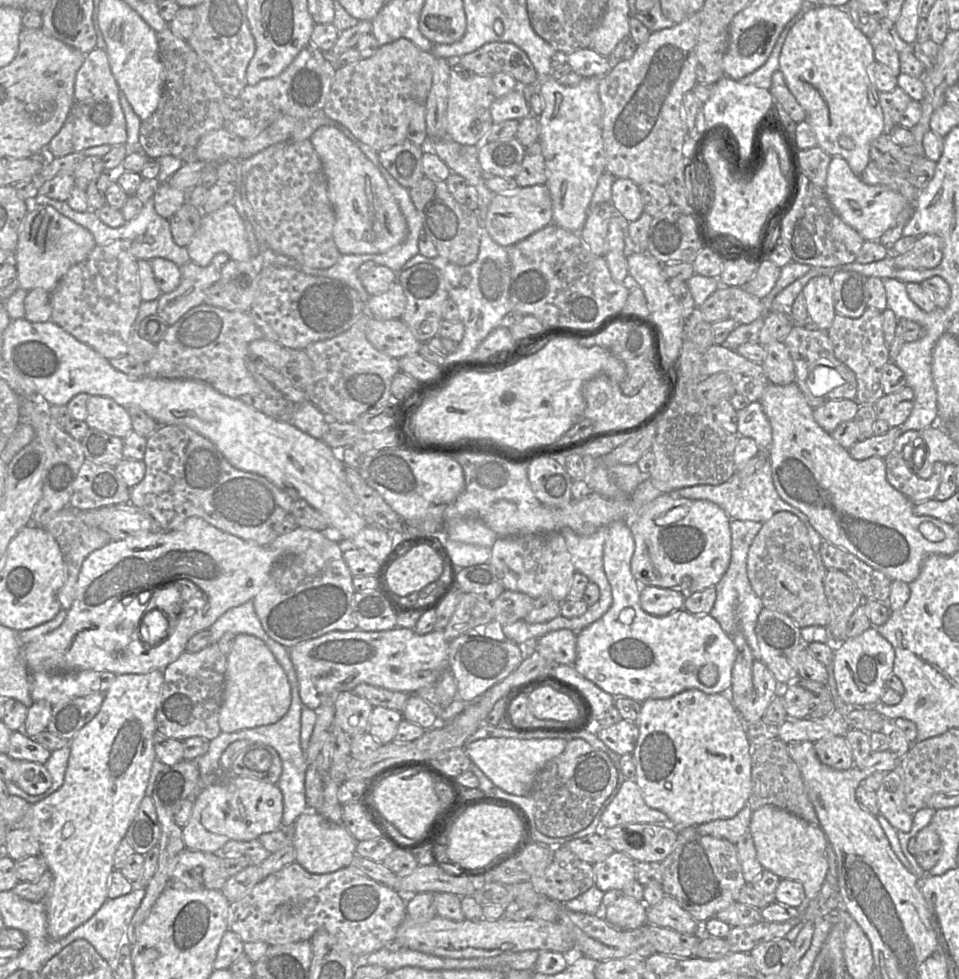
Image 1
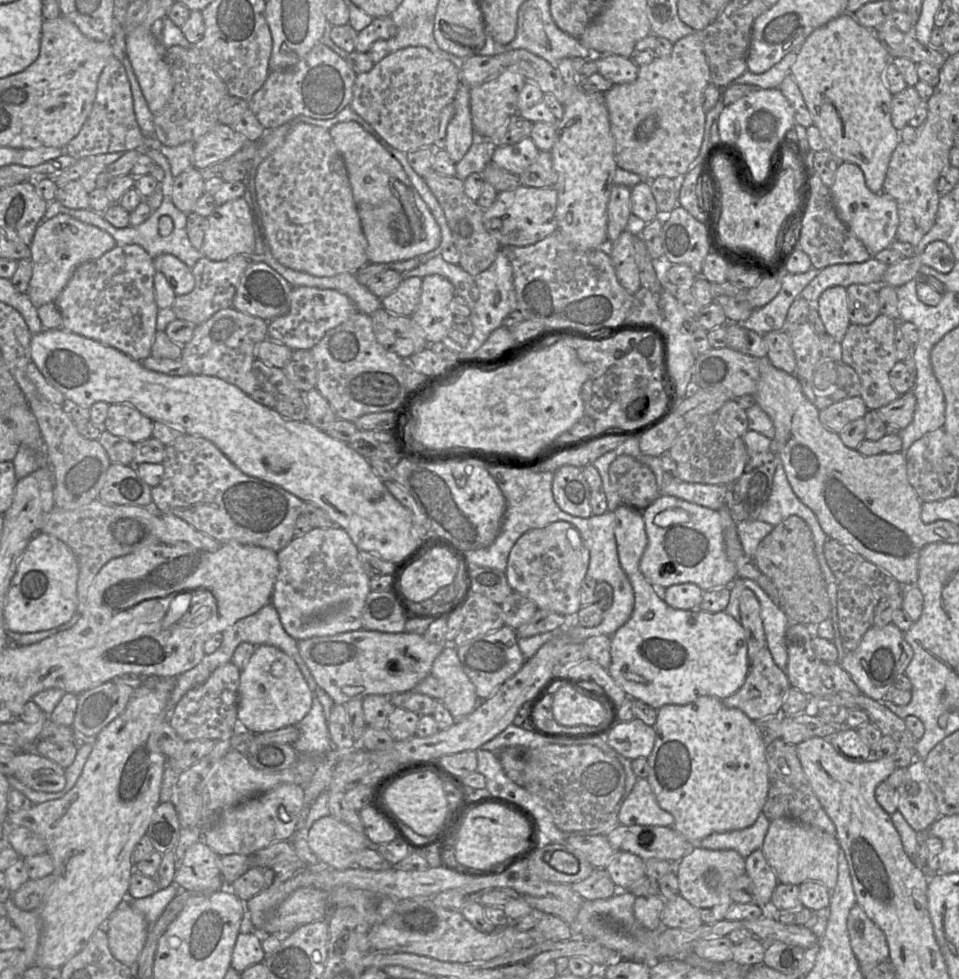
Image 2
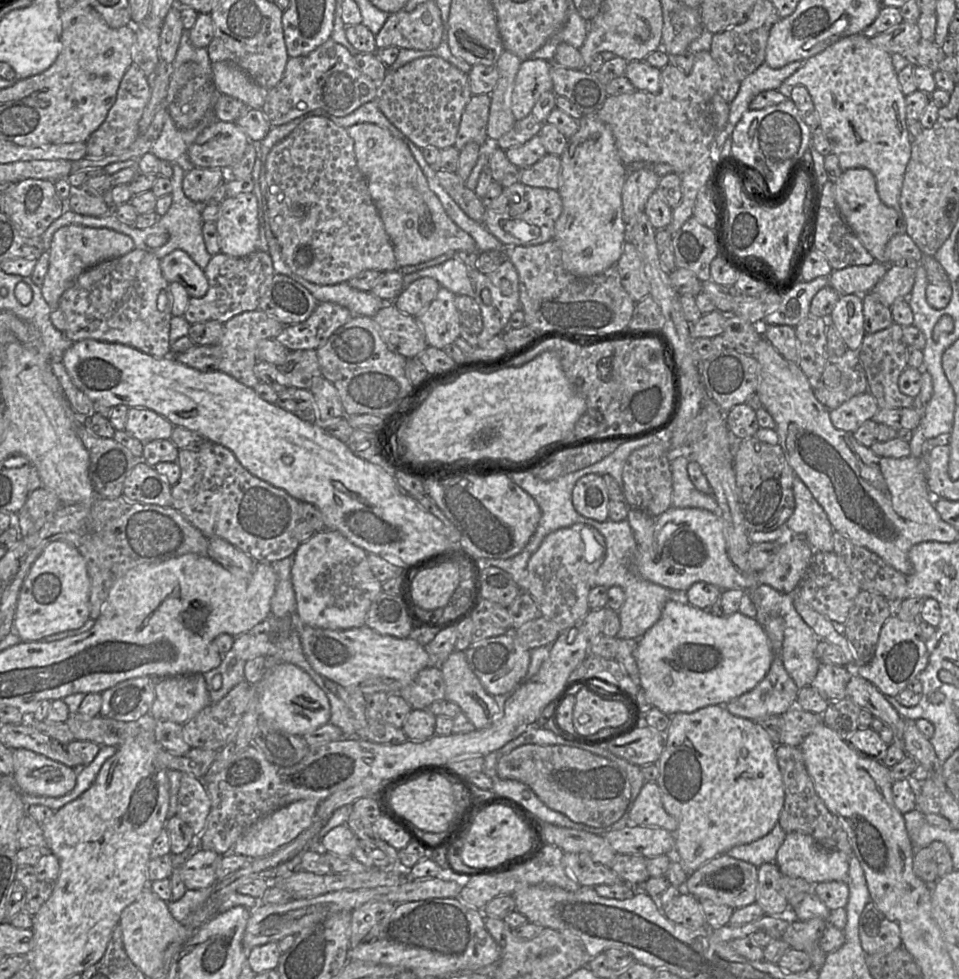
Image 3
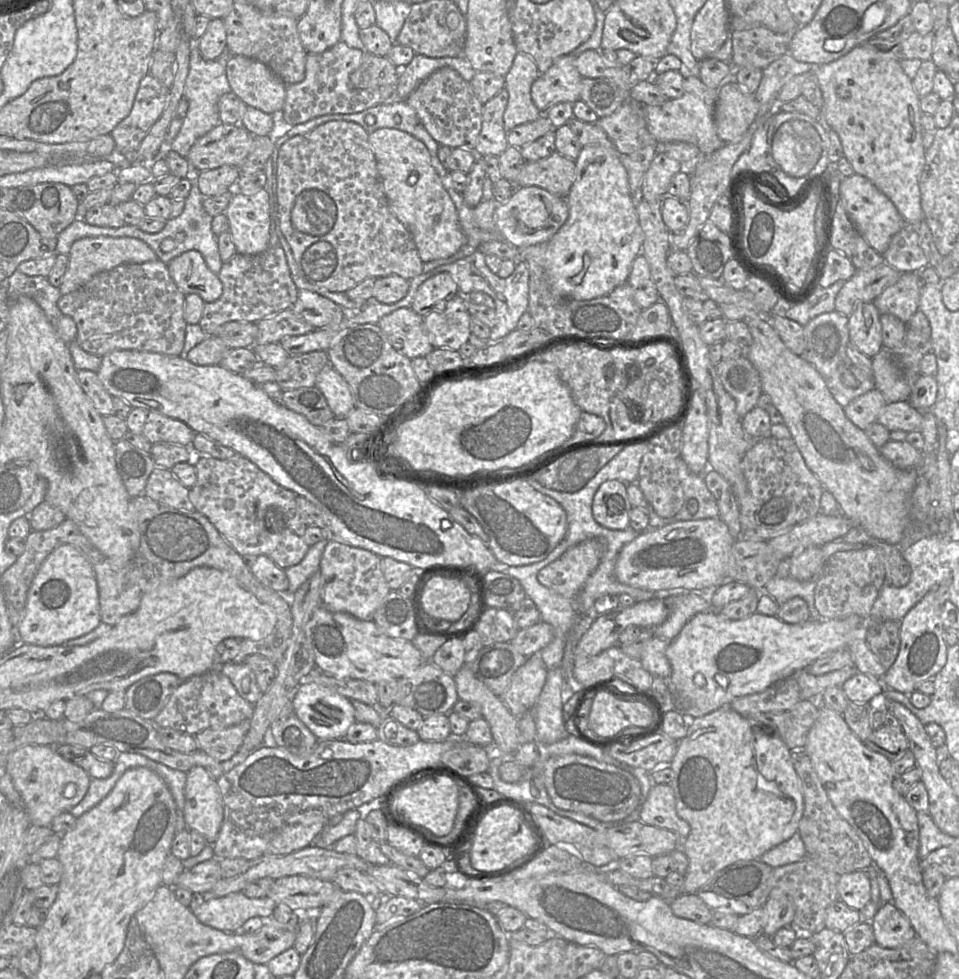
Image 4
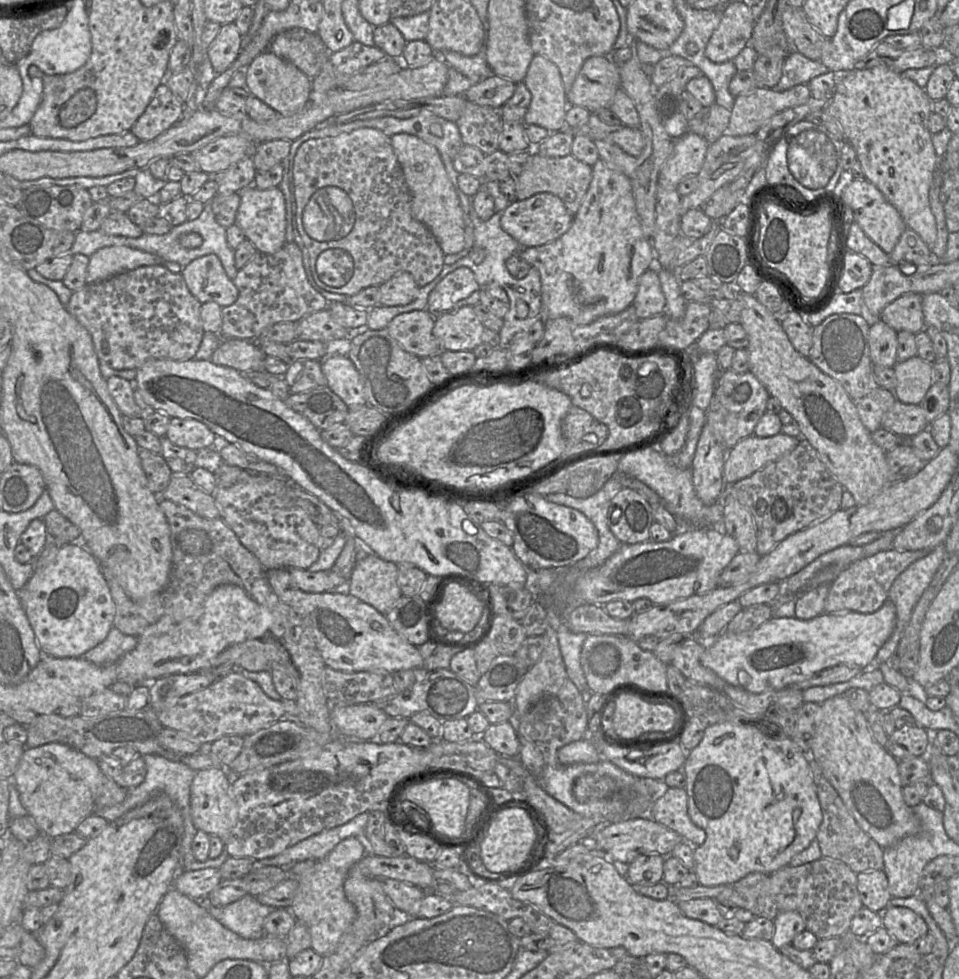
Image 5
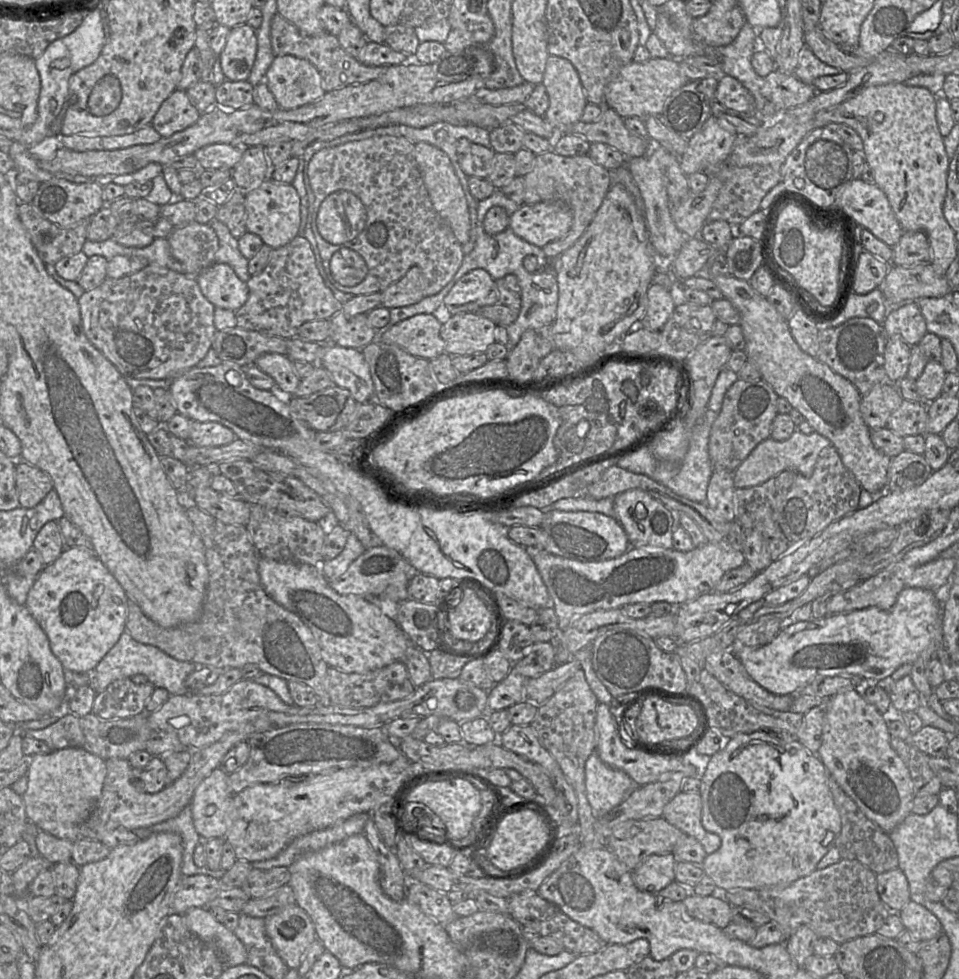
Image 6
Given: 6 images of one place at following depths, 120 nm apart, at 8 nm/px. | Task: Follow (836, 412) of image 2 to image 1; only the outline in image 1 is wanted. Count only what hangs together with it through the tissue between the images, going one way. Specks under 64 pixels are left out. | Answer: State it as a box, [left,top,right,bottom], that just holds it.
[813,399,859,434]

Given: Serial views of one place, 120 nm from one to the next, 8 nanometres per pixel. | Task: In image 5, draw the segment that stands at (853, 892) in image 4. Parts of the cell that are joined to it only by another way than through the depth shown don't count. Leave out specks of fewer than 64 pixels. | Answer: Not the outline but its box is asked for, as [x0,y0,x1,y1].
[857,870,892,914]

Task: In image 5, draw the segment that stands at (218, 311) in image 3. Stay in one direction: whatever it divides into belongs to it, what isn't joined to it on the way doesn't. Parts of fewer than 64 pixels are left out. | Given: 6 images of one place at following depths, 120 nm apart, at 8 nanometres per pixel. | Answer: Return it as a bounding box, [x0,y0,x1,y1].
[220,242,329,340]

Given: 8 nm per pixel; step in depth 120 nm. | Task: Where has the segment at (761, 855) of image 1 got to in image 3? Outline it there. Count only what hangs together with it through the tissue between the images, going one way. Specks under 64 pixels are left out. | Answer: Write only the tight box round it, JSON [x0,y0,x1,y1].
[775,832,849,884]

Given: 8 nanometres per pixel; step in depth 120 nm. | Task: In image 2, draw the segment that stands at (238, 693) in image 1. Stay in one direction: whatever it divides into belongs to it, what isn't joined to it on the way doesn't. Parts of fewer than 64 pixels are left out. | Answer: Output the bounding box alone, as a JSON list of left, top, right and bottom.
[239,645,313,734]

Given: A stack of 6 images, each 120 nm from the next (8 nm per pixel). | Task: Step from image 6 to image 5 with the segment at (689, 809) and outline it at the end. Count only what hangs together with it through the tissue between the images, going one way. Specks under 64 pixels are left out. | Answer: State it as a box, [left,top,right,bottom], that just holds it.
[649,788,706,846]

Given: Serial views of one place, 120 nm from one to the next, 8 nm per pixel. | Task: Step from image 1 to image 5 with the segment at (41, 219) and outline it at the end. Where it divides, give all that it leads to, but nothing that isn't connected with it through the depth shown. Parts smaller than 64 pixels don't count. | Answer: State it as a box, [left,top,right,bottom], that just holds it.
[86,246,169,285]

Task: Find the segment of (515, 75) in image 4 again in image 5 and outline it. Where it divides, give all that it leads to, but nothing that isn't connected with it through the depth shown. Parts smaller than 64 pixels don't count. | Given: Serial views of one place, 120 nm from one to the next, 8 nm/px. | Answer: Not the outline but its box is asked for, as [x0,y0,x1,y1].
[523,55,570,133]

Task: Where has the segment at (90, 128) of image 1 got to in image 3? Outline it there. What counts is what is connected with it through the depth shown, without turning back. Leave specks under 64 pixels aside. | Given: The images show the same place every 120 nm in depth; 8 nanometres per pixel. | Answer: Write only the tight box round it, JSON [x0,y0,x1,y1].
[87,63,152,156]

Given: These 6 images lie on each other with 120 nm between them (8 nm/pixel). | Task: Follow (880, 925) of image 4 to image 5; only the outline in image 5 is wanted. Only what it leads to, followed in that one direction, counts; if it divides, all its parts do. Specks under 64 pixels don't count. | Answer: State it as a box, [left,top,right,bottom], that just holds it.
[882,907,928,944]

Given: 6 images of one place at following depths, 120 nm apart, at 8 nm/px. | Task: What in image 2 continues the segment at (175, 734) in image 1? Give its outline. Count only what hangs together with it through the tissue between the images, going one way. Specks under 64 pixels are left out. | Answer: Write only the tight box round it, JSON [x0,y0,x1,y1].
[167,662,240,741]

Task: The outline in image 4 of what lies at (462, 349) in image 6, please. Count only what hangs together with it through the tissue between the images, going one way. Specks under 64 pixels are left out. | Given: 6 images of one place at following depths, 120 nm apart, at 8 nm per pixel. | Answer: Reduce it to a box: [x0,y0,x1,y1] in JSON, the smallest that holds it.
[423,296,471,350]

